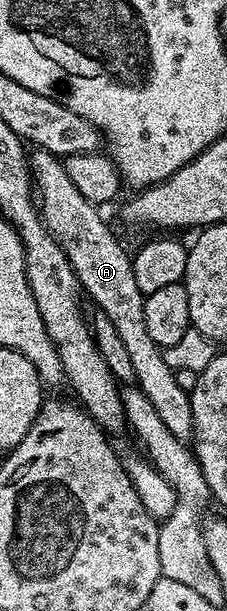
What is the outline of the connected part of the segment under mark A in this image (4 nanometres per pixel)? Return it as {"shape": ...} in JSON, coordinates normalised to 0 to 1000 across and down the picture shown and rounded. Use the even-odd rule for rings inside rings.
{"shape":[[[154,244],[132,249],[128,272],[145,318],[189,365],[286,408],[295,426],[322,434],[379,488],[396,494],[405,489],[427,507],[498,525],[586,596],[590,625],[630,638],[639,650],[656,650],[656,663],[692,669],[744,709],[784,718],[837,720],[859,710],[841,648],[828,635],[789,628],[775,602],[744,592],[722,570],[696,568],[674,552],[656,552],[656,538],[639,534],[639,484],[621,473],[604,473],[604,460],[586,453],[581,419],[568,411],[559,417],[520,388],[489,380],[485,368],[436,354],[441,340],[374,329],[374,322],[357,322],[357,314],[322,304],[264,255]]]}

